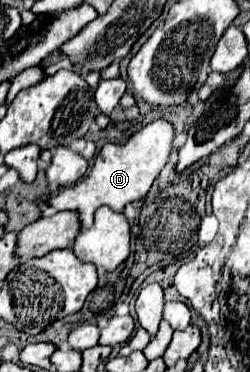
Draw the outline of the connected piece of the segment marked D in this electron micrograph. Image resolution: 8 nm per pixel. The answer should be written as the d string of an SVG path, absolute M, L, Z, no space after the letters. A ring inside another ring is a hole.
M158 119L146 125L136 135L132 135L130 141L124 145L106 143L96 155L88 177L82 177L78 183L62 189L58 195L44 199L44 203L54 207L56 211L76 211L80 229L88 229L90 223L94 221L94 211L100 205L106 205L114 211L122 211L128 203L146 197L154 179L168 161L168 155L172 151L172 139L174 139L174 127L168 121Z

